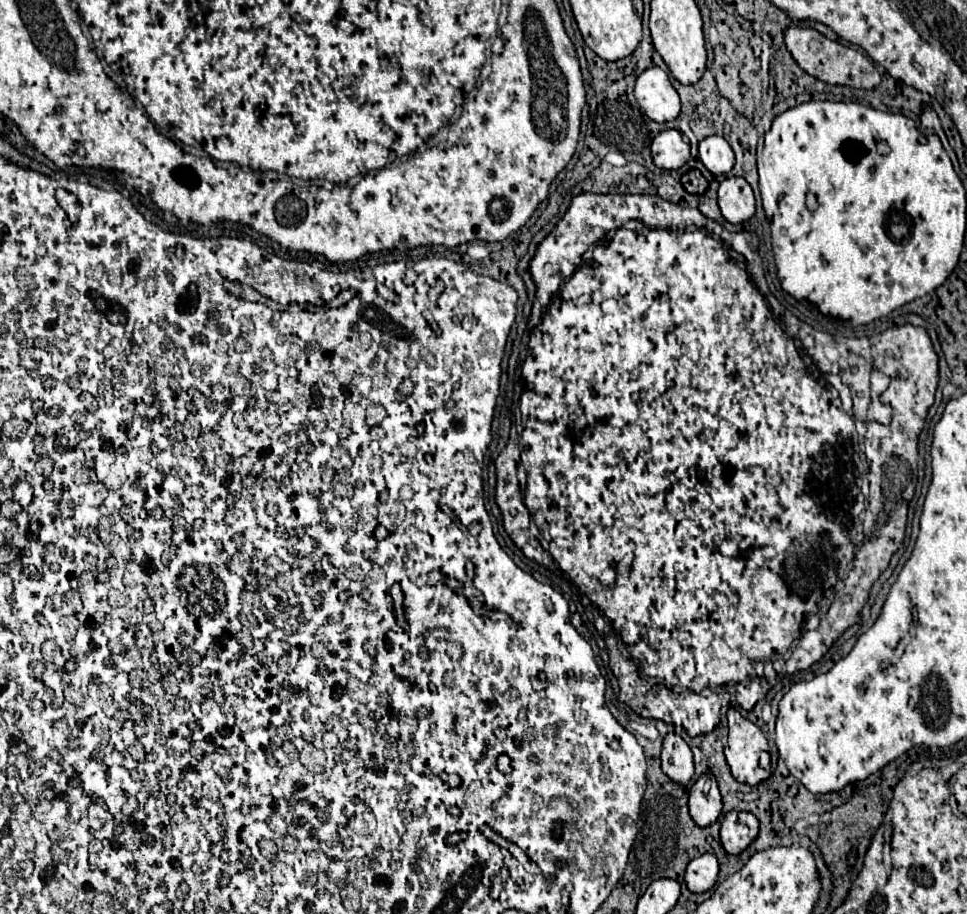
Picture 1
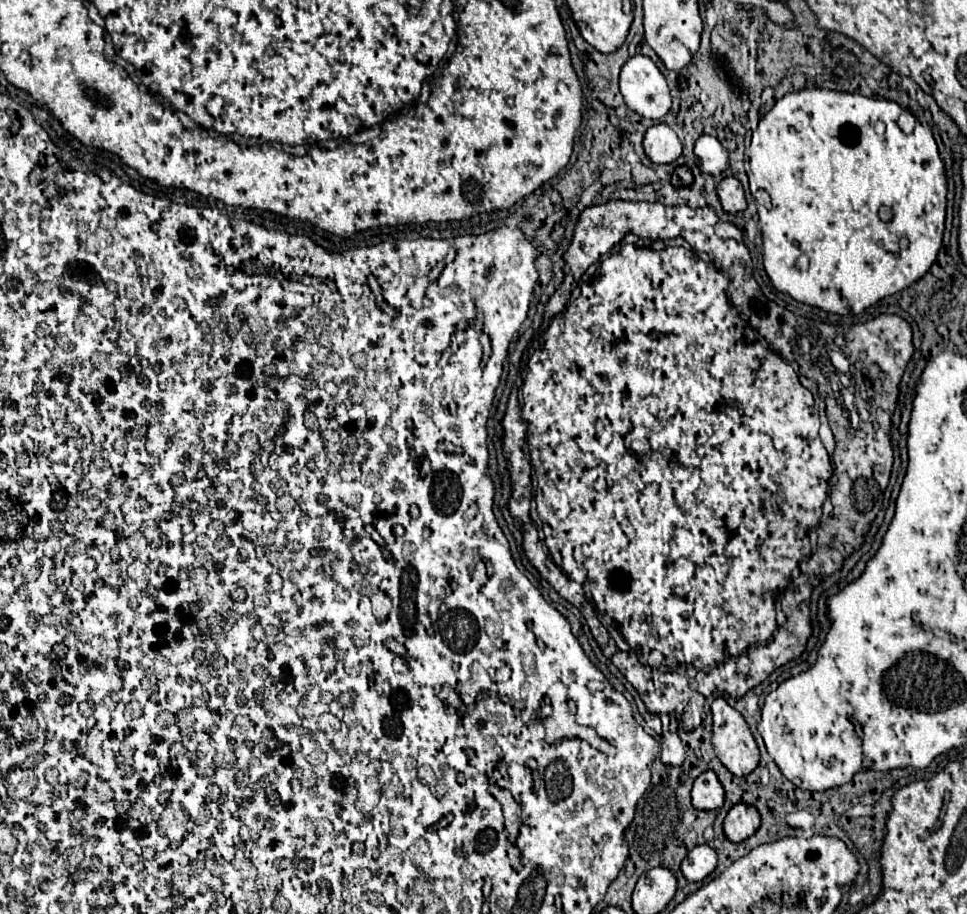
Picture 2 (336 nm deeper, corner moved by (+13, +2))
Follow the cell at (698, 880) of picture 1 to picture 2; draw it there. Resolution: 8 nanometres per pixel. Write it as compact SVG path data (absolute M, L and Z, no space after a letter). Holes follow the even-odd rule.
M697 845L681 863L681 871L687 881L703 881L717 867L717 853L709 845Z

